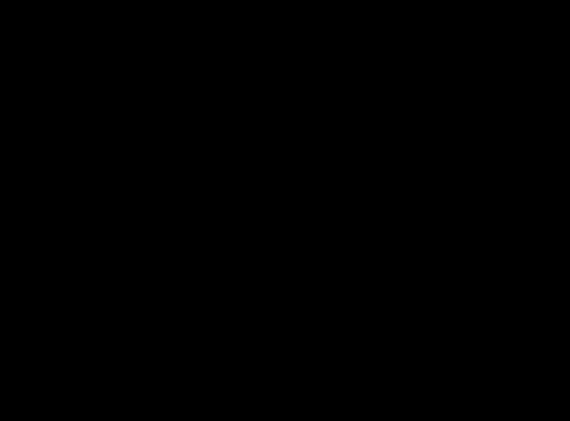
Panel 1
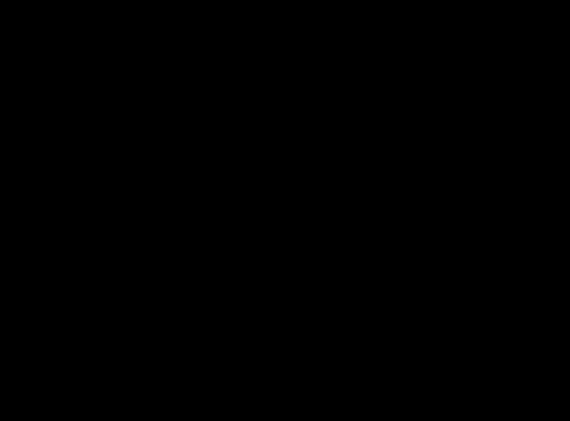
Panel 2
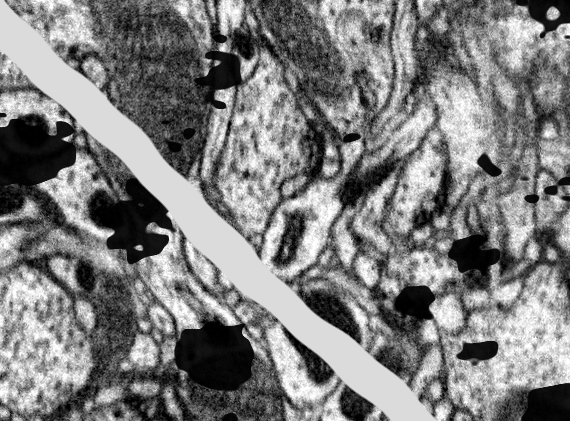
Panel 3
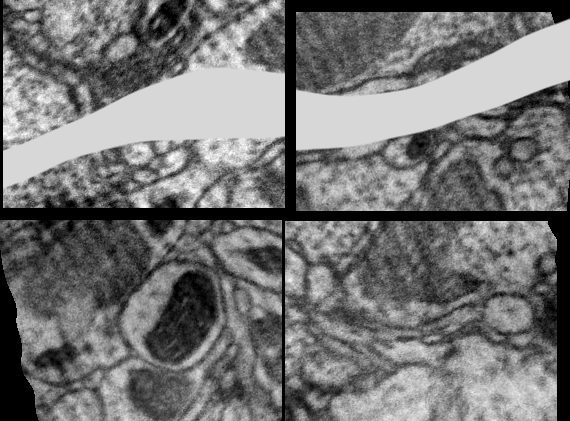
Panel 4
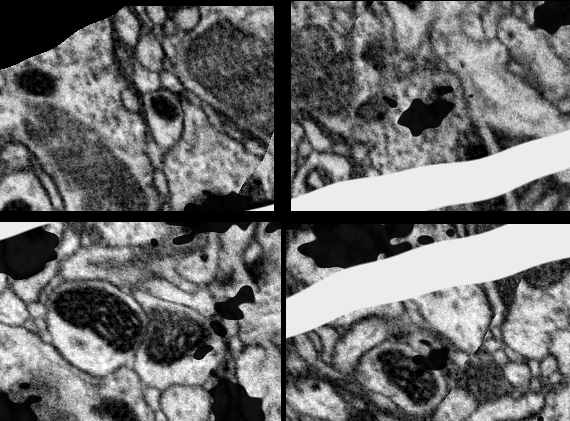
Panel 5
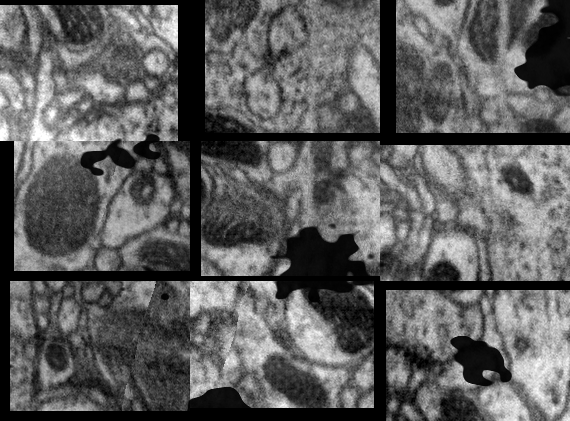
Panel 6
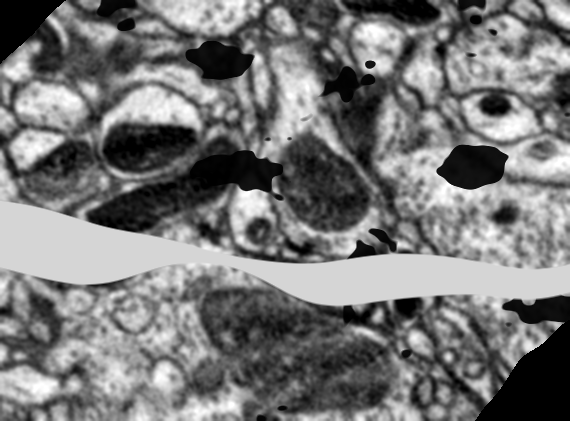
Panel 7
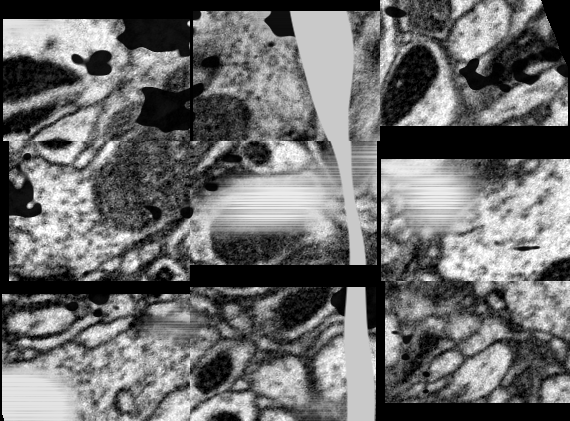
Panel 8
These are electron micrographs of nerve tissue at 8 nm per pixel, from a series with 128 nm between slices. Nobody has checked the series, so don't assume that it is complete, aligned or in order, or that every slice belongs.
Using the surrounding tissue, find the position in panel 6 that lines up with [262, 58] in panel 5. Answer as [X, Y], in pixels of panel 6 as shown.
[170, 321]

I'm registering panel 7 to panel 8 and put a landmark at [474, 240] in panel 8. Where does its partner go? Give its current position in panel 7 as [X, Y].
[214, 11]

